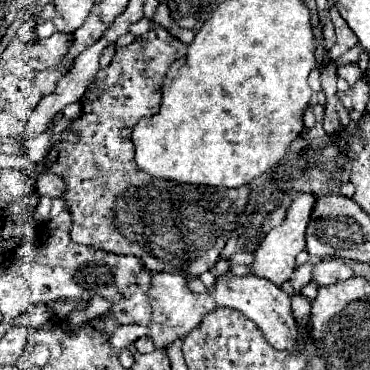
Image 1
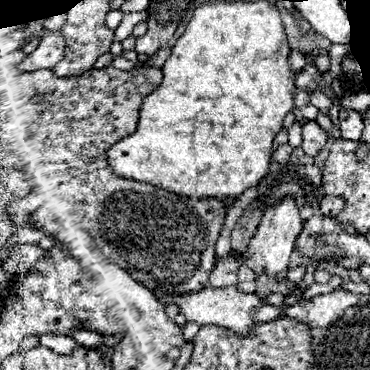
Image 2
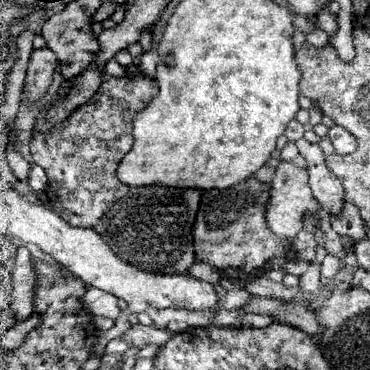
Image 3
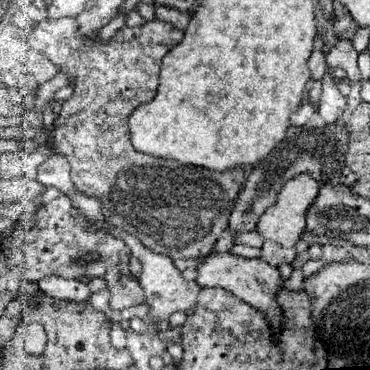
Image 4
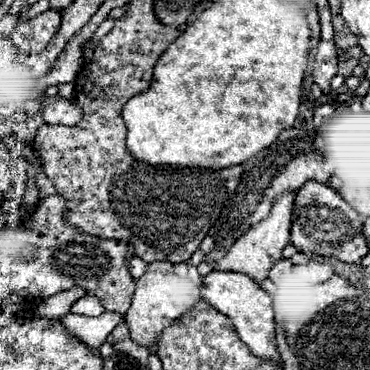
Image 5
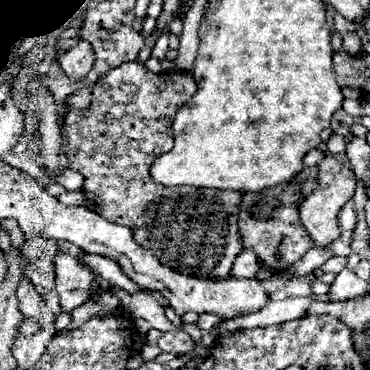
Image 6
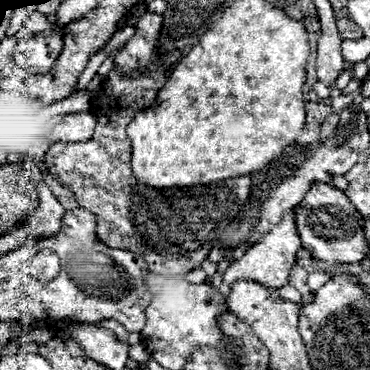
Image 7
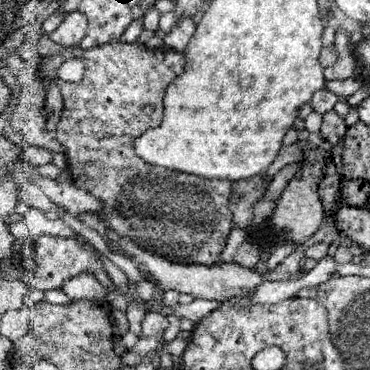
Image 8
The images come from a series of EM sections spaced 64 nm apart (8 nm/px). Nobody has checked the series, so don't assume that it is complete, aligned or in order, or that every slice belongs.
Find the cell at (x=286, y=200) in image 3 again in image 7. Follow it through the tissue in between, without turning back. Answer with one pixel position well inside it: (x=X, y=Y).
(x=268, y=263)

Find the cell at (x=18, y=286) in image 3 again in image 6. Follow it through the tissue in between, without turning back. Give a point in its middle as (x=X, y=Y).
(x=74, y=285)

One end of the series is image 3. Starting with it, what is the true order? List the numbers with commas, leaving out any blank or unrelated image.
3, 6, 8, 2, 4, 1, 5, 7

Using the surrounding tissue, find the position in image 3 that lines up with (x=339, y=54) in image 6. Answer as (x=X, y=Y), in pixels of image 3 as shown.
(x=298, y=61)

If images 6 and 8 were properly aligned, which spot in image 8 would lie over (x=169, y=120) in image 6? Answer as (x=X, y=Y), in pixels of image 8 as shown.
(x=159, y=98)

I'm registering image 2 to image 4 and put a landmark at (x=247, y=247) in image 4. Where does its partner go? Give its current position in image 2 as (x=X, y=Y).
(x=235, y=284)

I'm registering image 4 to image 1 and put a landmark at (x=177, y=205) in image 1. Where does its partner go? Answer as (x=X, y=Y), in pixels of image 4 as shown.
(x=173, y=189)

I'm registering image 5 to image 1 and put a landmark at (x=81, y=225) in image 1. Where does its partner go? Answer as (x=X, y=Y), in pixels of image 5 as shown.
(x=69, y=210)

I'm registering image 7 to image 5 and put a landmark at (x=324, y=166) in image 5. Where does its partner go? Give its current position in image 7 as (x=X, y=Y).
(x=334, y=173)

